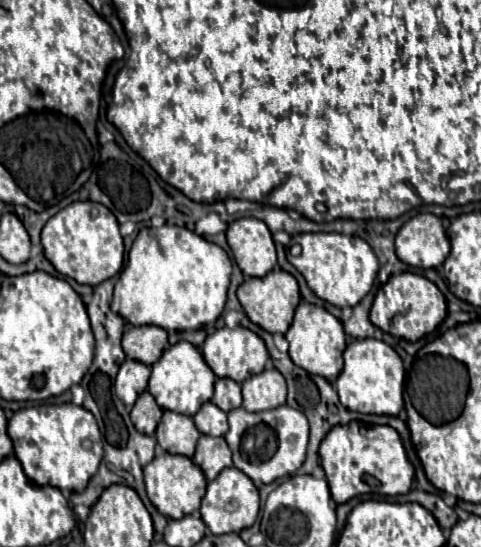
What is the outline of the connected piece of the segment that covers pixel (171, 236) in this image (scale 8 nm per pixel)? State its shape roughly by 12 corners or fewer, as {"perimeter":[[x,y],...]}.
{"perimeter":[[168,224],[142,228],[110,306],[134,326],[198,330],[232,262]]}

